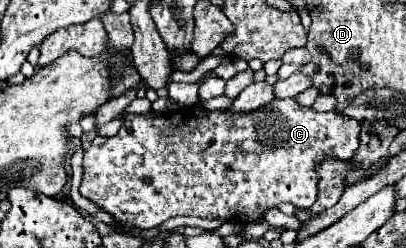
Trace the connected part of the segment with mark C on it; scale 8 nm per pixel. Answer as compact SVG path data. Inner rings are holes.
M293 98L287 100L273 100L267 106L261 106L253 112L247 114L235 114L231 110L205 110L203 106L187 106L187 108L179 108L169 112L169 118L165 116L153 116L149 114L127 114L119 132L109 138L103 146L89 146L83 158L83 182L81 182L81 194L89 200L93 200L97 206L101 206L103 210L107 210L119 224L123 226L135 226L135 228L155 228L161 222L165 222L171 216L201 216L201 218L225 218L225 220L235 220L235 222L257 222L263 218L265 210L269 208L277 208L283 202L293 202L295 208L311 208L317 196L317 182L319 176L315 172L315 166L319 162L323 162L325 158L337 158L337 160L351 160L359 148L359 132L361 126L359 122L341 116L341 114L321 114L315 112L313 108L301 106L299 102L295 102Z

